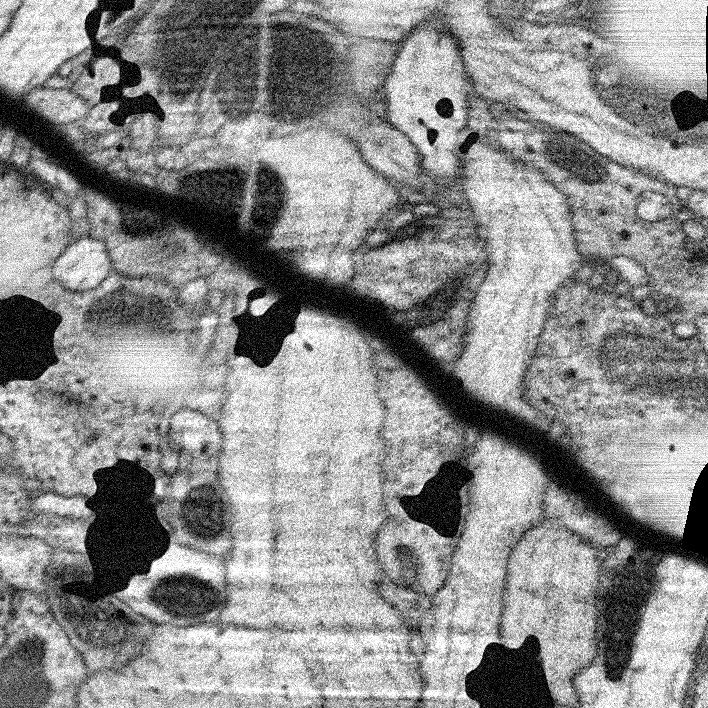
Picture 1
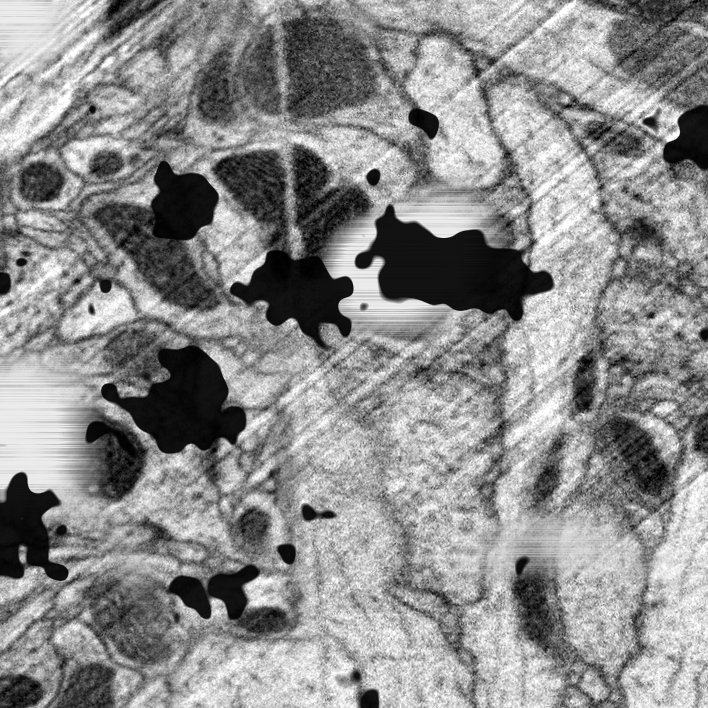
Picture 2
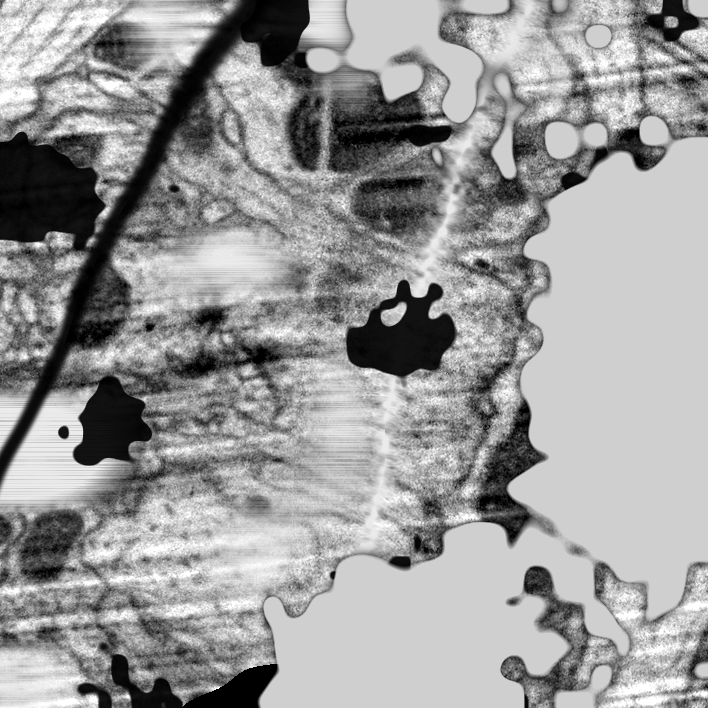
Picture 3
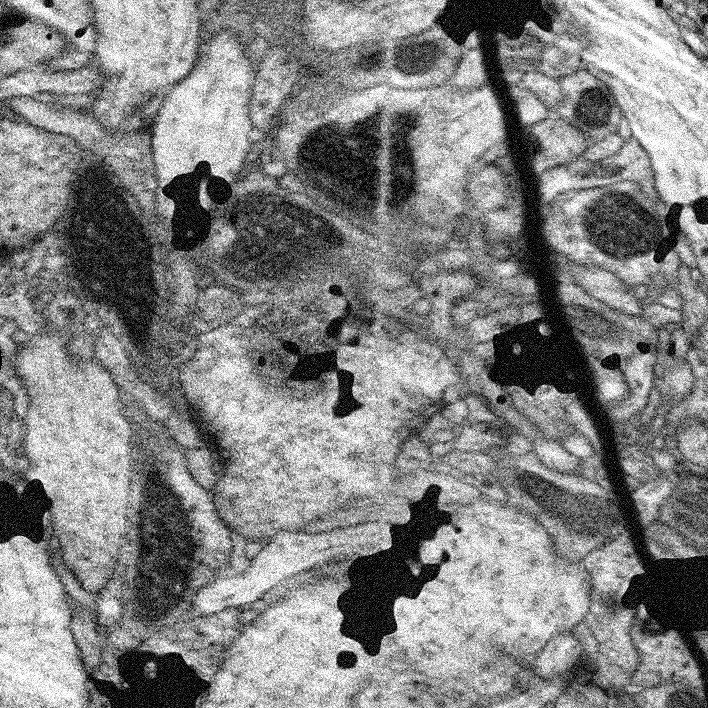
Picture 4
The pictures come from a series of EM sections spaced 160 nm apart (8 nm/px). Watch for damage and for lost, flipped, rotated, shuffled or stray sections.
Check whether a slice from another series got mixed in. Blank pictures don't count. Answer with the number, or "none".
none

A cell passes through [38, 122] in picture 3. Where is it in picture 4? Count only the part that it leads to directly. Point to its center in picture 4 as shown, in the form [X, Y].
[631, 164]

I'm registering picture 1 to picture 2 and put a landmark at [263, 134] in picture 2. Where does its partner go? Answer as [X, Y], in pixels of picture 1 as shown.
[233, 140]

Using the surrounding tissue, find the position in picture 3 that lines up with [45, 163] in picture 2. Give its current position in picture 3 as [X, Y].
[126, 33]

